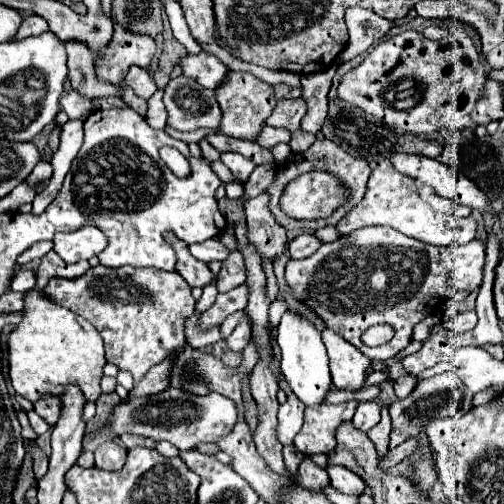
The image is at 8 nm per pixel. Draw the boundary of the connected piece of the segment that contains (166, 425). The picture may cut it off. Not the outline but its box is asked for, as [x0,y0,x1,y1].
[110,388,238,450]

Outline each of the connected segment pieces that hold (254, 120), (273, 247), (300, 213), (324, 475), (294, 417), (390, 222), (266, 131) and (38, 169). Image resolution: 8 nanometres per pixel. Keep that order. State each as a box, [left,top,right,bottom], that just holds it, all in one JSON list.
[[216,70,276,140],[244,194,286,260],[280,170,344,220],[298,458,328,492],[276,374,304,446],[336,160,478,246],[256,126,290,149],[26,148,53,186]]

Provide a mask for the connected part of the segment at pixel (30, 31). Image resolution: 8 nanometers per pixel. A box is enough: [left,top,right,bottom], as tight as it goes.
[14,14,48,40]

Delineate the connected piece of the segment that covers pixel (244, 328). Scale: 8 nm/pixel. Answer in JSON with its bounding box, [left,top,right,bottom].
[226,314,252,350]

